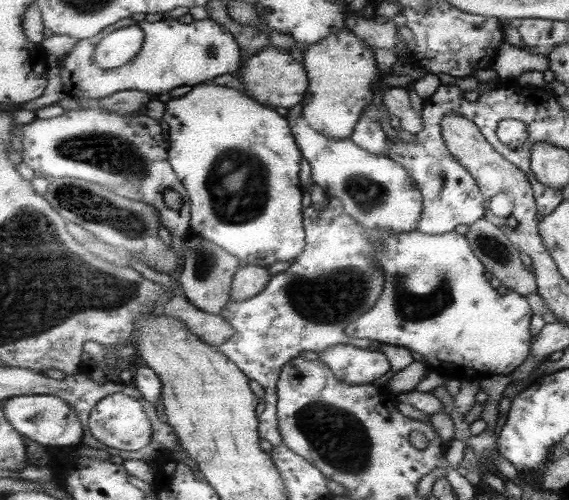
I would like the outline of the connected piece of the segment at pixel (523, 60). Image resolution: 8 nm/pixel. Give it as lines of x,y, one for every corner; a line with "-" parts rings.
504,42
495,58
493,69
499,81
505,84
527,71
549,70
549,58
545,54
532,54
522,47

